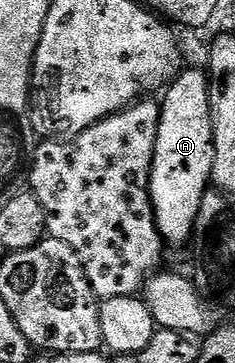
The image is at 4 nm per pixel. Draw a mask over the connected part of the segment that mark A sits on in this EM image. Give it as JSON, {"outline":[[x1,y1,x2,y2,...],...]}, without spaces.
{"outline":[[182,70,169,84,160,100,161,120,155,141,149,191,157,231,169,243,185,243,194,238,201,202,213,178,213,118,209,108,209,77,204,70]]}

